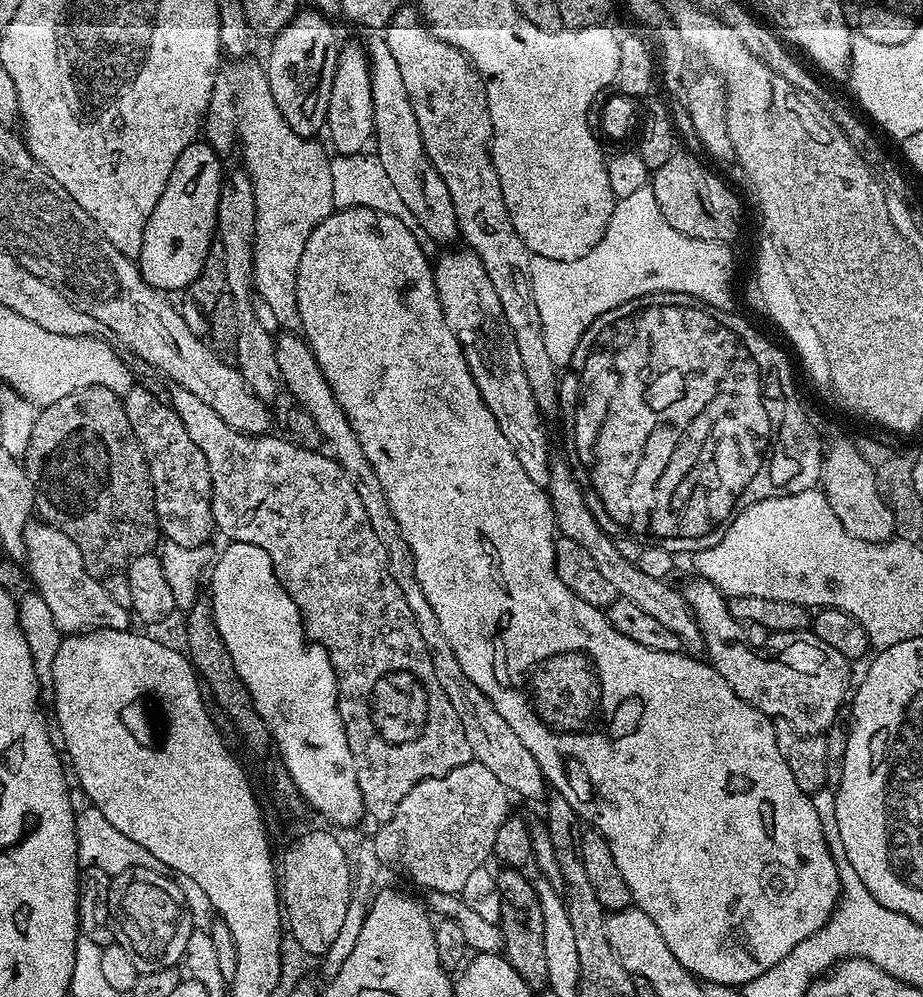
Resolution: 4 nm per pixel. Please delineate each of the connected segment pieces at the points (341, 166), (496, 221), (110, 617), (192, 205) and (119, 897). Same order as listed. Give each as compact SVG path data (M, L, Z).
M362 151L355 152L353 155L333 155L331 157L331 177L333 179L335 209L364 208L372 209L378 213L390 214L414 234L419 249L426 254L428 259L435 259L439 255L439 244L430 235L427 235L422 226L415 221L414 214L407 209L407 205L404 205L399 191L391 183L387 171L383 169L381 160L374 152Z
M415 7L399 8L392 16L392 21L383 29L382 35L386 46L390 46L390 54L394 54L398 62L398 70L406 86L406 98L410 98L410 106L414 106L414 118L418 118L418 131L422 133L422 146L434 170L442 174L446 190L450 190L454 214L458 218L459 239L474 254L478 254L494 291L498 293L498 299L502 301L506 322L510 322L510 330L514 330L514 342L518 342L518 355L522 358L522 370L526 370L526 382L530 382L530 394L534 394L534 402L541 414L551 418L560 412L558 366L550 362L550 354L546 351L546 337L542 334L542 318L538 315L538 305L534 302L534 286L530 282L530 262L533 255L522 242L522 238L518 238L514 222L510 222L510 214L502 198L498 170L492 161L492 123L484 79L464 53L442 42L442 38L432 33Z
M29 522L24 531L24 555L28 572L36 583L33 584L35 591L40 593L46 606L50 606L50 614L54 614L54 622L61 633L75 634L93 628L125 630L129 627L130 612L118 606L106 594L101 581L82 566L78 546L74 546L62 530L43 522Z
M193 142L178 154L166 190L162 190L162 198L158 198L158 206L154 206L154 214L150 214L142 234L140 273L147 284L165 294L179 293L198 278L217 235L218 198L226 168L220 165L220 156L210 145L200 143Z
M131 868L112 877L112 922L119 939L134 961L137 973L177 967L184 959L186 942L190 942L190 934L194 930L183 890L175 884L177 881L171 875L164 875L168 874L149 868Z

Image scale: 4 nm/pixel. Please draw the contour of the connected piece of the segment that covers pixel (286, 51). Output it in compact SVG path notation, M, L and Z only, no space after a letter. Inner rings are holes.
M300 10L296 18L270 40L272 53L266 63L270 94L274 94L274 102L278 110L282 110L282 118L286 118L290 130L299 136L315 137L316 131L319 128L321 131L328 119L330 86L336 73L338 43L335 30L327 23L331 24L323 12Z

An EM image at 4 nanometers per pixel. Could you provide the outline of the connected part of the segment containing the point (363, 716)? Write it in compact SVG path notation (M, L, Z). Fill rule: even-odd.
M173 387L171 389L170 403L172 409L182 418L182 426L186 426L186 434L190 434L190 440L206 458L206 466L210 470L212 479L212 513L216 523L215 531L220 532L228 542L250 542L254 546L262 546L266 554L270 554L272 569L276 571L276 577L281 586L294 598L294 606L298 606L300 617L304 623L304 635L314 644L321 644L334 666L336 675L336 701L340 717L346 730L346 742L350 746L350 754L354 754L354 766L358 774L358 790L362 790L362 802L367 819L376 820L377 825L384 824L390 818L394 818L394 810L398 810L398 802L418 786L426 778L445 776L450 770L458 766L466 766L473 763L470 742L466 742L466 734L462 734L462 722L458 722L458 714L454 714L454 706L450 706L450 698L442 690L438 678L434 678L434 666L430 662L430 654L426 642L422 642L422 634L418 634L418 626L414 622L414 614L410 614L410 606L406 606L406 598L402 598L402 590L398 590L398 582L394 582L390 574L390 566L386 558L386 549L374 530L370 527L370 518L366 518L366 510L362 507L362 501L358 499L358 493L354 486L350 486L350 478L340 469L340 464L331 455L323 451L310 448L297 448L291 440L265 434L262 436L248 436L245 432L234 430L197 398L190 394L190 390Z

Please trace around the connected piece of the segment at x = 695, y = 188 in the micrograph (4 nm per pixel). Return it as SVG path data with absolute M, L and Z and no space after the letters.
M673 154L650 176L650 186L664 220L682 234L699 240L732 242L740 232L740 200L703 164L692 156Z

